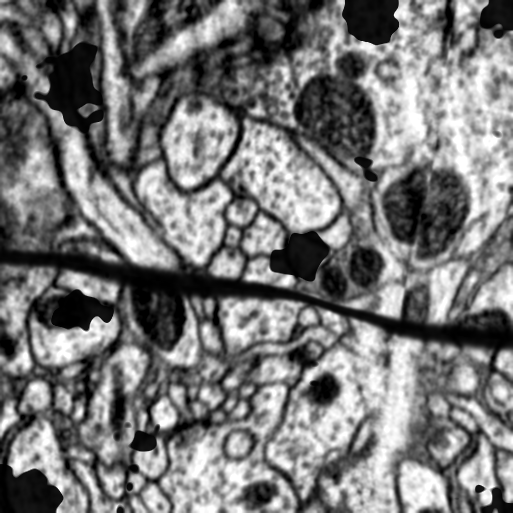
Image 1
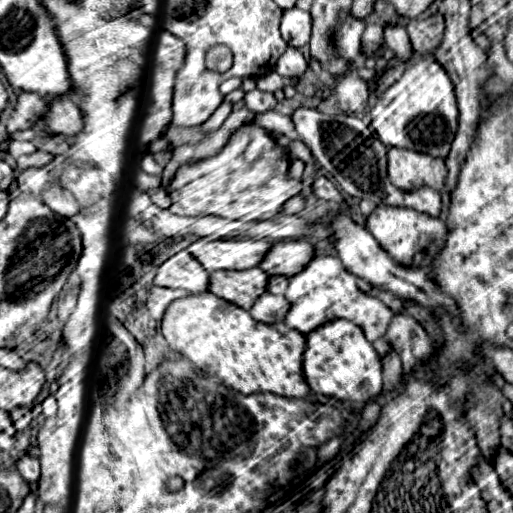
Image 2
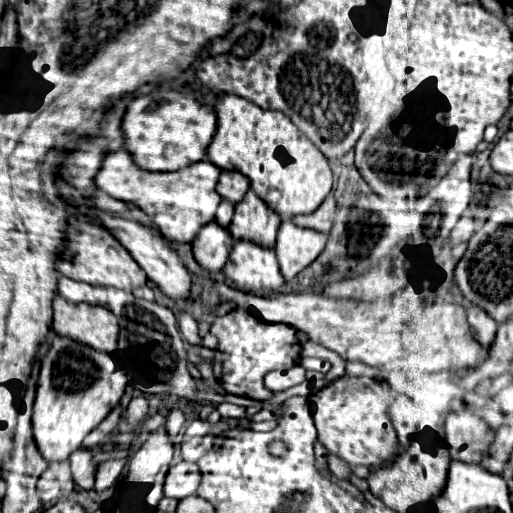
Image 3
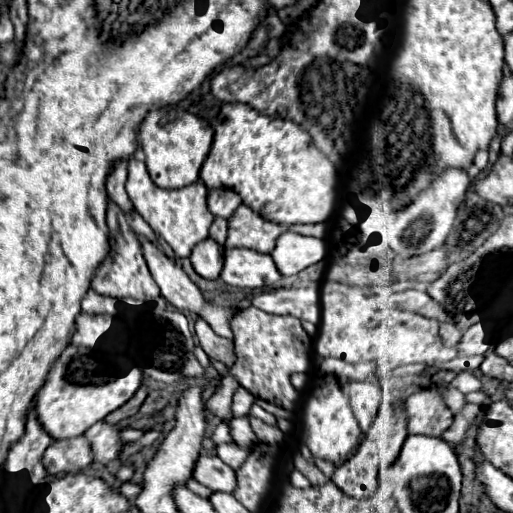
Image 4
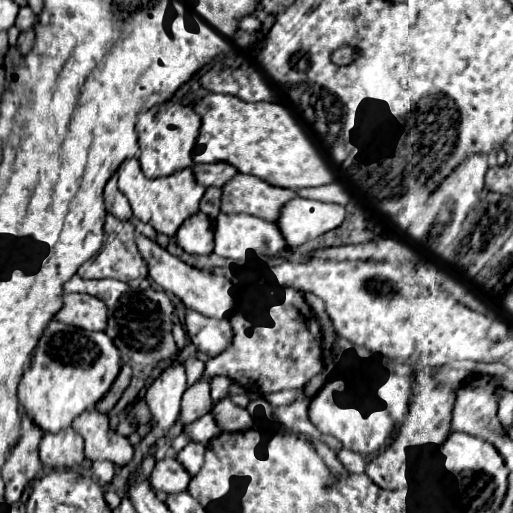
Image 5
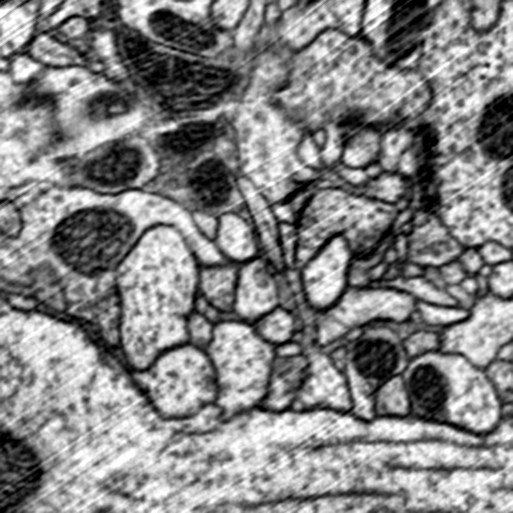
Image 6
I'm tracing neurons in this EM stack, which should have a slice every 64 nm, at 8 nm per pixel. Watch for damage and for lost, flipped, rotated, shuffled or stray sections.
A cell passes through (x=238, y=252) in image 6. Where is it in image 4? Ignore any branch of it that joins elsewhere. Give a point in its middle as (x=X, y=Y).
(x=296, y=251)

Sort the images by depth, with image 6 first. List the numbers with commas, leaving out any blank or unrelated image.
6, 5, 4, 3, 2, 1

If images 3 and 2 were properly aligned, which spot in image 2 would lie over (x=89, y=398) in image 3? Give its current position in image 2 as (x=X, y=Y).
(x=405, y=108)

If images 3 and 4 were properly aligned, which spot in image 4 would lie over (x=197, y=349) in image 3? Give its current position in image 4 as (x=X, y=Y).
(x=214, y=346)

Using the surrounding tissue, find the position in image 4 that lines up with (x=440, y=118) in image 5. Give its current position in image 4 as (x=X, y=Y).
(x=405, y=106)

